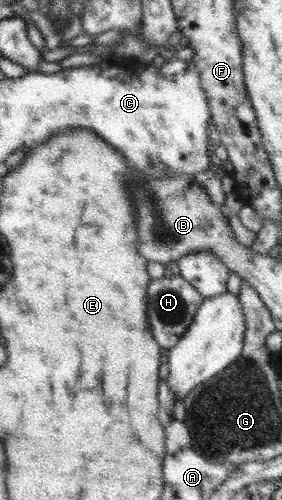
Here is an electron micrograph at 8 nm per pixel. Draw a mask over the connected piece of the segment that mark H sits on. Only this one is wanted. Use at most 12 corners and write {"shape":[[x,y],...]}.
{"shape":[[180,275],[152,279],[146,315],[171,349],[205,298]]}

